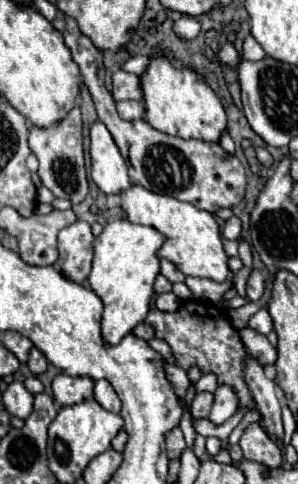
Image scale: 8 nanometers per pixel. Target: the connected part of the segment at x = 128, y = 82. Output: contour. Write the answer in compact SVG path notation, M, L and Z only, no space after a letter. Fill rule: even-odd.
M117 70L113 74L113 100L137 100L141 102L141 90L139 90L139 78L135 74L129 74L125 70Z

